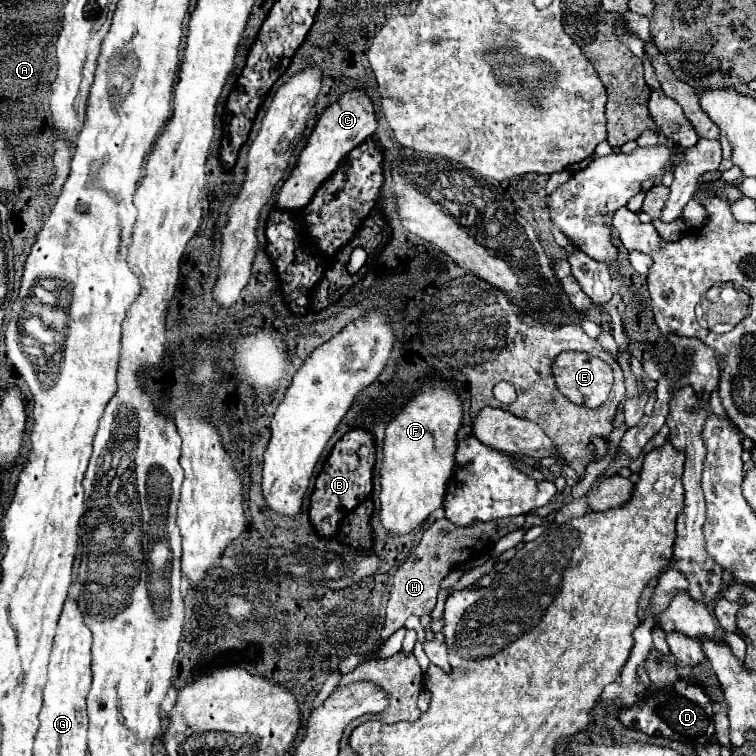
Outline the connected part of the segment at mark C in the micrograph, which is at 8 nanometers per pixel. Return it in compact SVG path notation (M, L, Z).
M359 89L349 91L343 97L339 97L335 103L331 103L319 117L317 125L313 127L311 135L307 137L305 147L297 155L297 163L293 165L291 175L283 181L283 185L277 193L277 199L275 199L275 207L283 209L283 211L303 209L313 199L313 195L321 187L321 183L331 177L331 173L337 169L339 161L351 149L355 149L359 143L363 143L367 137L371 137L375 133L375 129L377 129L377 123L375 123L373 103L365 91L359 91Z

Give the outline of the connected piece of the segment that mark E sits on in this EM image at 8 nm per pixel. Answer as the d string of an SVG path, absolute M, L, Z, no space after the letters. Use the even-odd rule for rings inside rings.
M565 351L555 357L555 363L551 367L553 367L553 377L559 391L569 401L585 407L599 407L601 403L605 403L613 385L613 369L603 359L593 357L591 353L585 353L585 351Z

